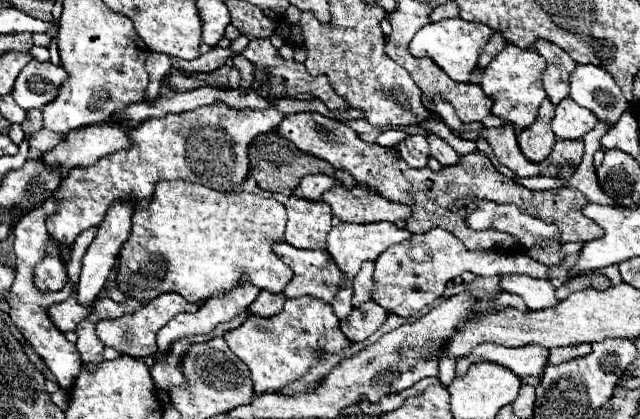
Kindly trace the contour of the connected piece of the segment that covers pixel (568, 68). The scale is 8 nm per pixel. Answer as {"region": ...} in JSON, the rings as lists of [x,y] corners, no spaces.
{"region":[[[538,40],[534,44],[534,48],[546,58],[548,66],[542,74],[544,80],[544,90],[548,94],[548,100],[556,106],[558,102],[562,102],[564,98],[568,98],[568,86],[570,86],[570,74],[576,68],[576,62],[558,46],[546,42],[546,40]]]}

